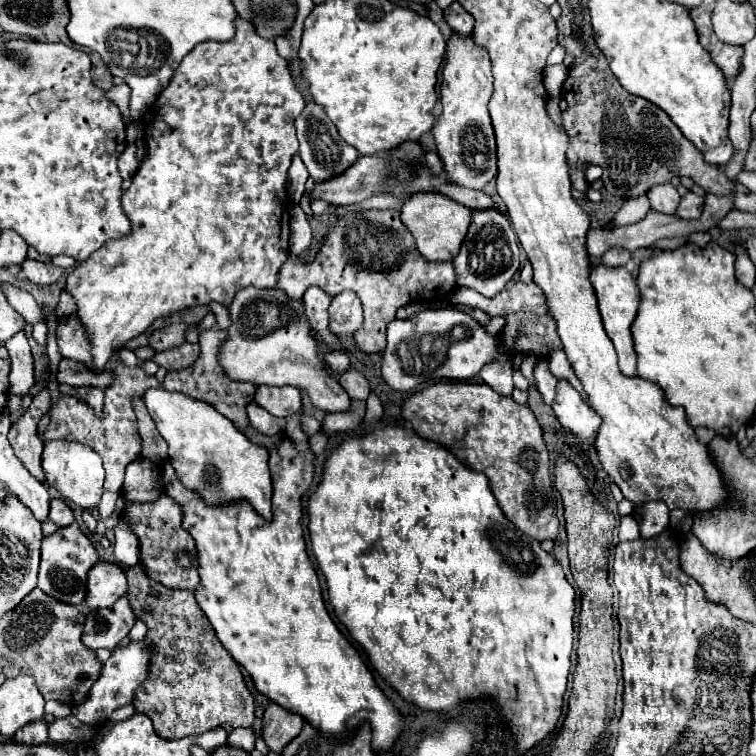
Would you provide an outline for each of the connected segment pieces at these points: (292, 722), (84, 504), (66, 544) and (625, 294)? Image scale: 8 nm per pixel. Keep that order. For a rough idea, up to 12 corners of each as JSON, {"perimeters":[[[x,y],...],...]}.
{"perimeters":[[[270,704],[262,740],[280,754],[300,734],[304,718]],[[44,442],[46,484],[64,500],[98,506],[104,468],[94,450]],[[78,522],[42,540],[38,588],[78,606],[98,552]],[[592,266],[620,370],[636,376],[632,322],[640,290],[626,268]]]}

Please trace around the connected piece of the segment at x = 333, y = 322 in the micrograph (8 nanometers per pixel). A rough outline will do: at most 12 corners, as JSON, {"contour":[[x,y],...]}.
{"contour":[[332,298],[330,332],[354,336],[364,322],[360,298]]}

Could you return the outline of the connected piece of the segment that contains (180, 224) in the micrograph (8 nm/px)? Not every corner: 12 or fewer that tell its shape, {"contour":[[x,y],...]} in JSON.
{"contour":[[236,20],[150,110],[128,238],[68,276],[94,370],[288,258],[304,98]]}

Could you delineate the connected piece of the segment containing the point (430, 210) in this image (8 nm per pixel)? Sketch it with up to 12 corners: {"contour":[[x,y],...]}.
{"contour":[[418,192],[402,222],[430,262],[458,254],[472,208]]}

